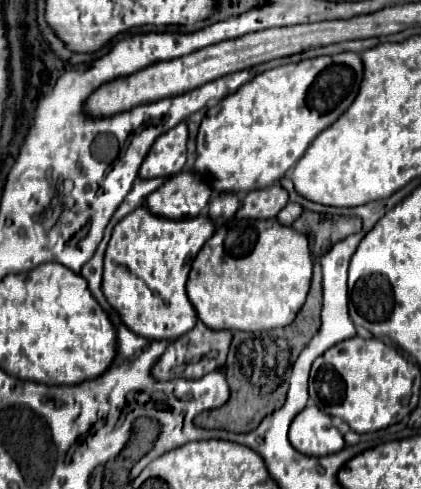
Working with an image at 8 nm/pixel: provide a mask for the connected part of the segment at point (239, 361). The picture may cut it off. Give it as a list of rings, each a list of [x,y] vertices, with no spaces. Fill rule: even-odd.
[[[315,264],[311,290],[307,294],[307,302],[303,304],[297,318],[285,328],[261,330],[261,332],[233,332],[225,374],[231,388],[231,398],[217,410],[209,410],[197,416],[195,424],[201,428],[221,428],[229,432],[251,432],[259,426],[259,422],[271,412],[279,410],[285,402],[291,368],[301,354],[301,350],[309,344],[309,340],[319,332],[321,326],[321,268]]]

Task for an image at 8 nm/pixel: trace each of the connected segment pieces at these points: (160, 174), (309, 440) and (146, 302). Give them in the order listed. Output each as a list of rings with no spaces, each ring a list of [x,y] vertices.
[[[179,124],[155,140],[149,154],[145,156],[139,178],[169,178],[187,162],[187,124]]]
[[[315,406],[303,408],[291,422],[289,442],[301,454],[325,456],[339,452],[345,442],[341,432],[331,424],[331,416]]]
[[[145,206],[127,214],[113,228],[113,236],[105,252],[101,290],[133,334],[149,340],[171,342],[195,326],[197,314],[187,298],[185,282],[193,258],[213,232],[215,228],[207,216],[165,220],[153,216]]]

